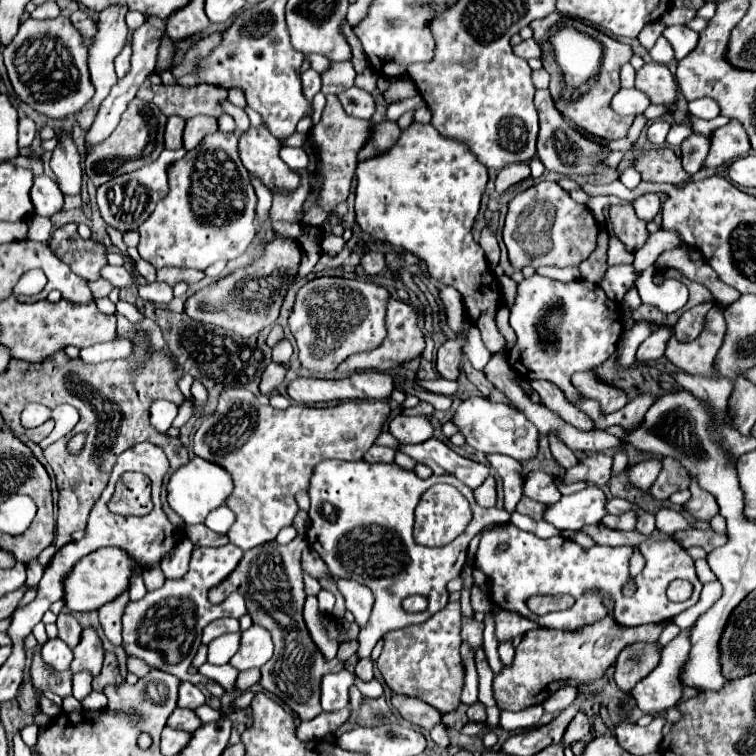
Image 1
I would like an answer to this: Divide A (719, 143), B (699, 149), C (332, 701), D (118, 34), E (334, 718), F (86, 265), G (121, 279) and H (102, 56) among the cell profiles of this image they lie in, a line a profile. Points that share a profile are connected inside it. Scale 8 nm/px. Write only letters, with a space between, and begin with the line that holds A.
A
B
C
D H
E
F
G

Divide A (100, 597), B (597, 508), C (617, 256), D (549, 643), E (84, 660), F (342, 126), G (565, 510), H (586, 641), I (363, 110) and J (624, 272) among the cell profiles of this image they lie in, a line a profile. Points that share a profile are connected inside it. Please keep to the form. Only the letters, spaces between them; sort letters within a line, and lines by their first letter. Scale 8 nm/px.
A
B G
C
D H
E
F
I
J

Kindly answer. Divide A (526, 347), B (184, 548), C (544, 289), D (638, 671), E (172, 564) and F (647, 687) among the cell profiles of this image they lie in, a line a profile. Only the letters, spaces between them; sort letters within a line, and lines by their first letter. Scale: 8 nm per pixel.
A C
B E
D
F

